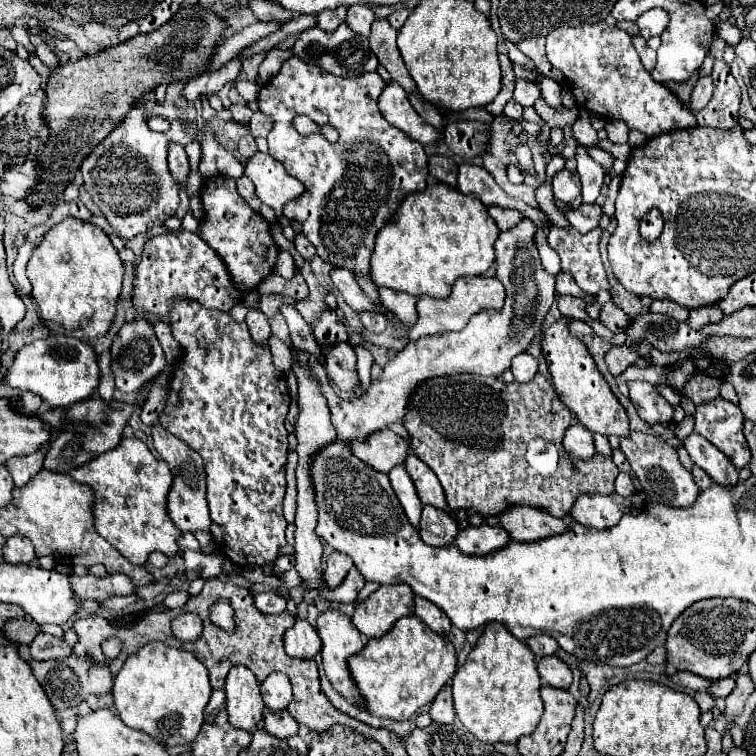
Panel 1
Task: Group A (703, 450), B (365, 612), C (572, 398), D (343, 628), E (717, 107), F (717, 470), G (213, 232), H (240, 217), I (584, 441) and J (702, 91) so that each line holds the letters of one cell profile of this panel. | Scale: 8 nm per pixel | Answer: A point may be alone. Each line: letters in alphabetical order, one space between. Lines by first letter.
A F
B
C
D
E
G H
I
J

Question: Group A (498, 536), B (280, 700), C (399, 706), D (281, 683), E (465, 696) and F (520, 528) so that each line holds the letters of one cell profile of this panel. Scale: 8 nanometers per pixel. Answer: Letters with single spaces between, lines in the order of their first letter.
A
B D
C
E
F

